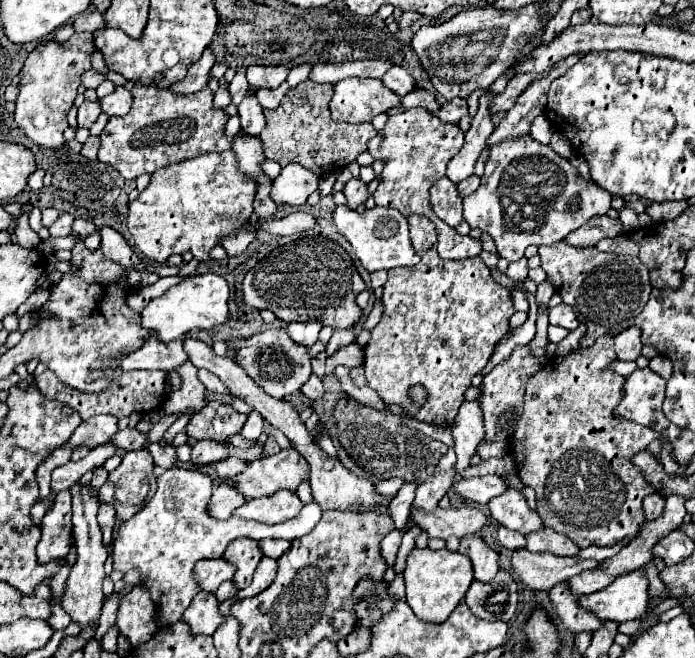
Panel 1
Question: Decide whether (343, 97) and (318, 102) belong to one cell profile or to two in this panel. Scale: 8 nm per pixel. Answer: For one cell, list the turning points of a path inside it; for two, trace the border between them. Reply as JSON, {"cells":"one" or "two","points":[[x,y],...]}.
{"cells":"two","points":[[334,86],[334,96],[331,98],[329,104],[332,119],[335,119],[339,122],[346,122],[351,124],[372,122]]}

